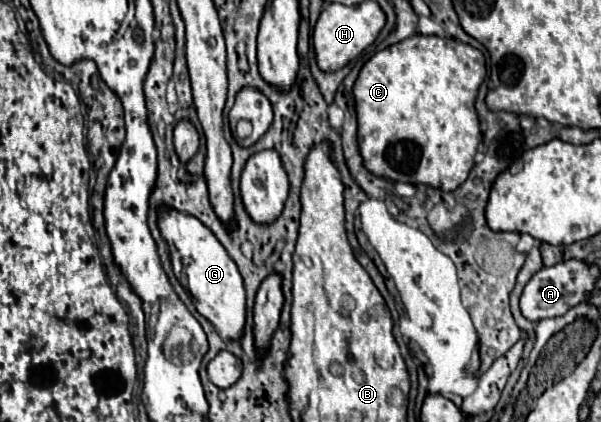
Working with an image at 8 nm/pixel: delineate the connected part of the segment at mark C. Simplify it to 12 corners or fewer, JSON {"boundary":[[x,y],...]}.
{"boundary":[[413,35],[353,87],[365,169],[441,191],[477,145],[479,49]]}

